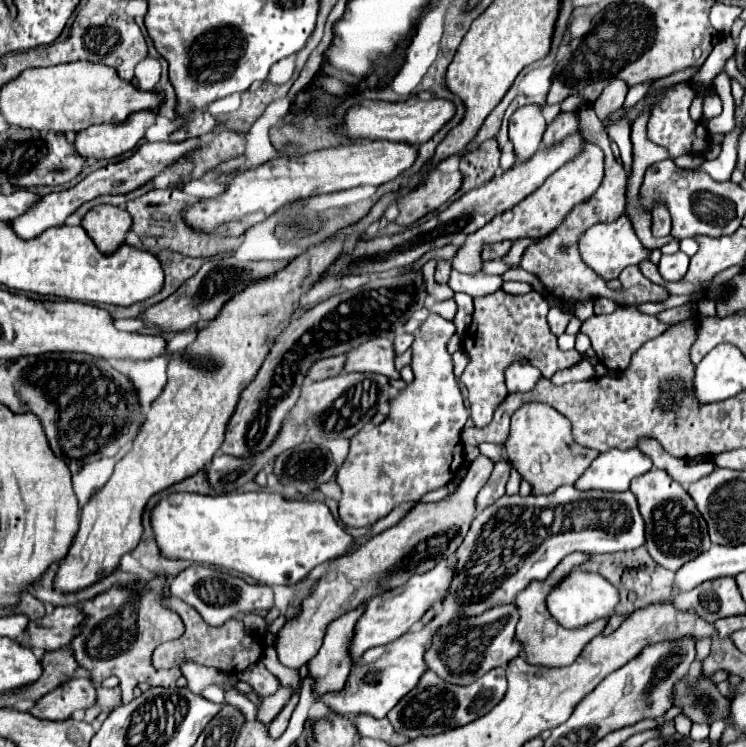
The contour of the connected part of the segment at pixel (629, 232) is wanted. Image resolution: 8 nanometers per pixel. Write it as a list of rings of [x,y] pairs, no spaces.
[[[618,216],[614,222],[606,222],[606,224],[594,224],[590,226],[578,240],[578,252],[580,258],[584,260],[584,264],[590,264],[590,268],[602,276],[604,280],[612,280],[618,278],[618,274],[632,264],[638,264],[642,260],[648,258],[648,250],[640,244],[632,222],[628,220],[628,216]]]

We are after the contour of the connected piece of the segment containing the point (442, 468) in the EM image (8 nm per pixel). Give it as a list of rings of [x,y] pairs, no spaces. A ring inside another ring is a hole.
[[[428,314],[412,344],[414,380],[390,400],[390,412],[382,424],[350,438],[350,452],[336,474],[344,492],[340,520],[348,528],[370,526],[402,502],[414,502],[426,492],[446,486],[464,464],[460,432],[468,420],[468,410],[452,372],[452,356],[446,350],[454,332],[454,322]]]

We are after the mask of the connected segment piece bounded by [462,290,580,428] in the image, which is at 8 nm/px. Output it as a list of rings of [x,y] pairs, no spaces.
[[[492,292],[492,296],[478,296],[474,300],[474,314],[472,324],[464,336],[464,350],[470,358],[462,382],[468,388],[468,402],[470,402],[470,418],[474,426],[484,428],[492,422],[492,416],[500,402],[504,402],[508,395],[504,386],[504,370],[510,362],[528,362],[536,366],[542,376],[552,378],[554,372],[564,370],[580,362],[580,354],[576,350],[562,352],[556,344],[556,336],[550,332],[548,322],[548,304],[542,294],[528,292],[520,296],[512,296],[506,292]]]

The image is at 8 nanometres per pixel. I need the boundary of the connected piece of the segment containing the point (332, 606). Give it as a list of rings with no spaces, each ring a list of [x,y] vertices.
[[[480,454],[470,464],[460,488],[452,496],[440,502],[414,506],[396,526],[370,538],[354,552],[340,556],[318,580],[314,592],[302,602],[302,614],[294,620],[288,620],[286,626],[280,630],[276,644],[278,660],[288,668],[298,670],[302,664],[306,664],[310,658],[316,656],[326,626],[332,620],[336,620],[348,610],[354,610],[360,602],[370,600],[380,592],[406,584],[410,576],[434,568],[442,558],[454,556],[454,552],[458,550],[470,528],[470,522],[476,516],[474,498],[480,492],[480,488],[488,482],[492,468],[494,468],[494,460]]]

